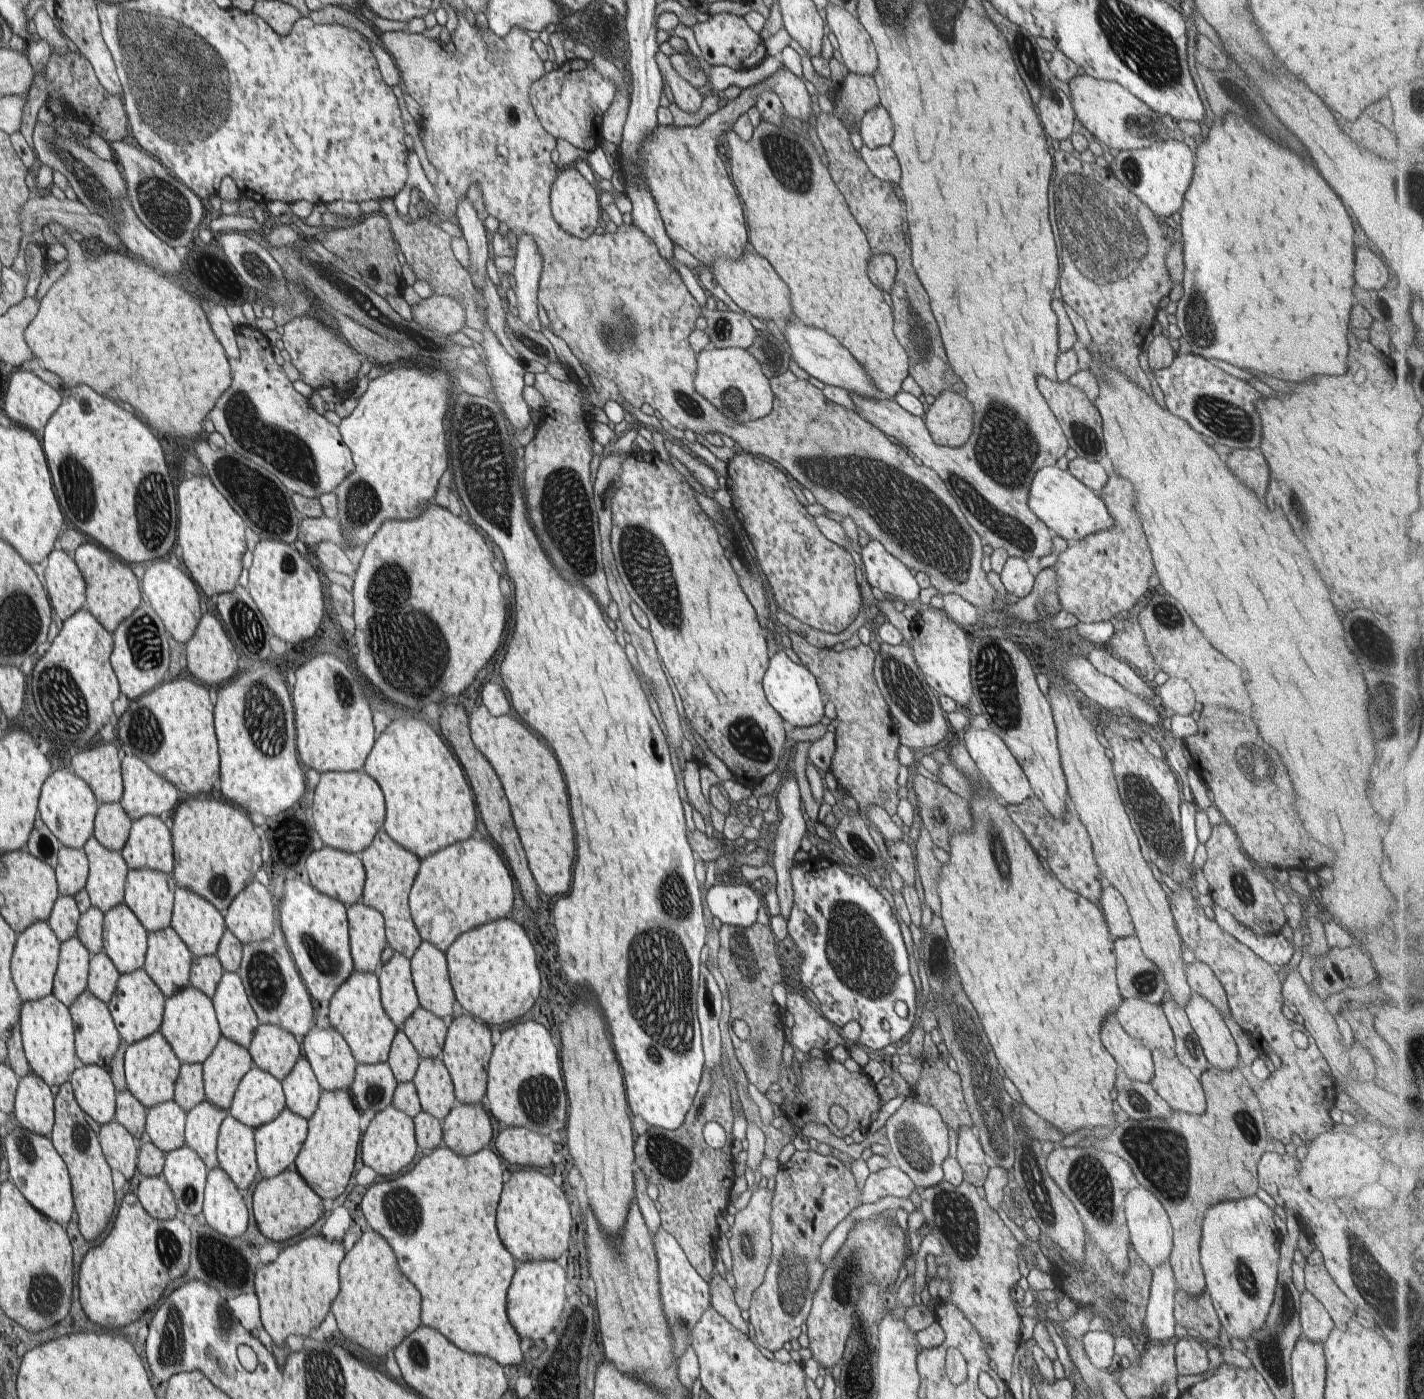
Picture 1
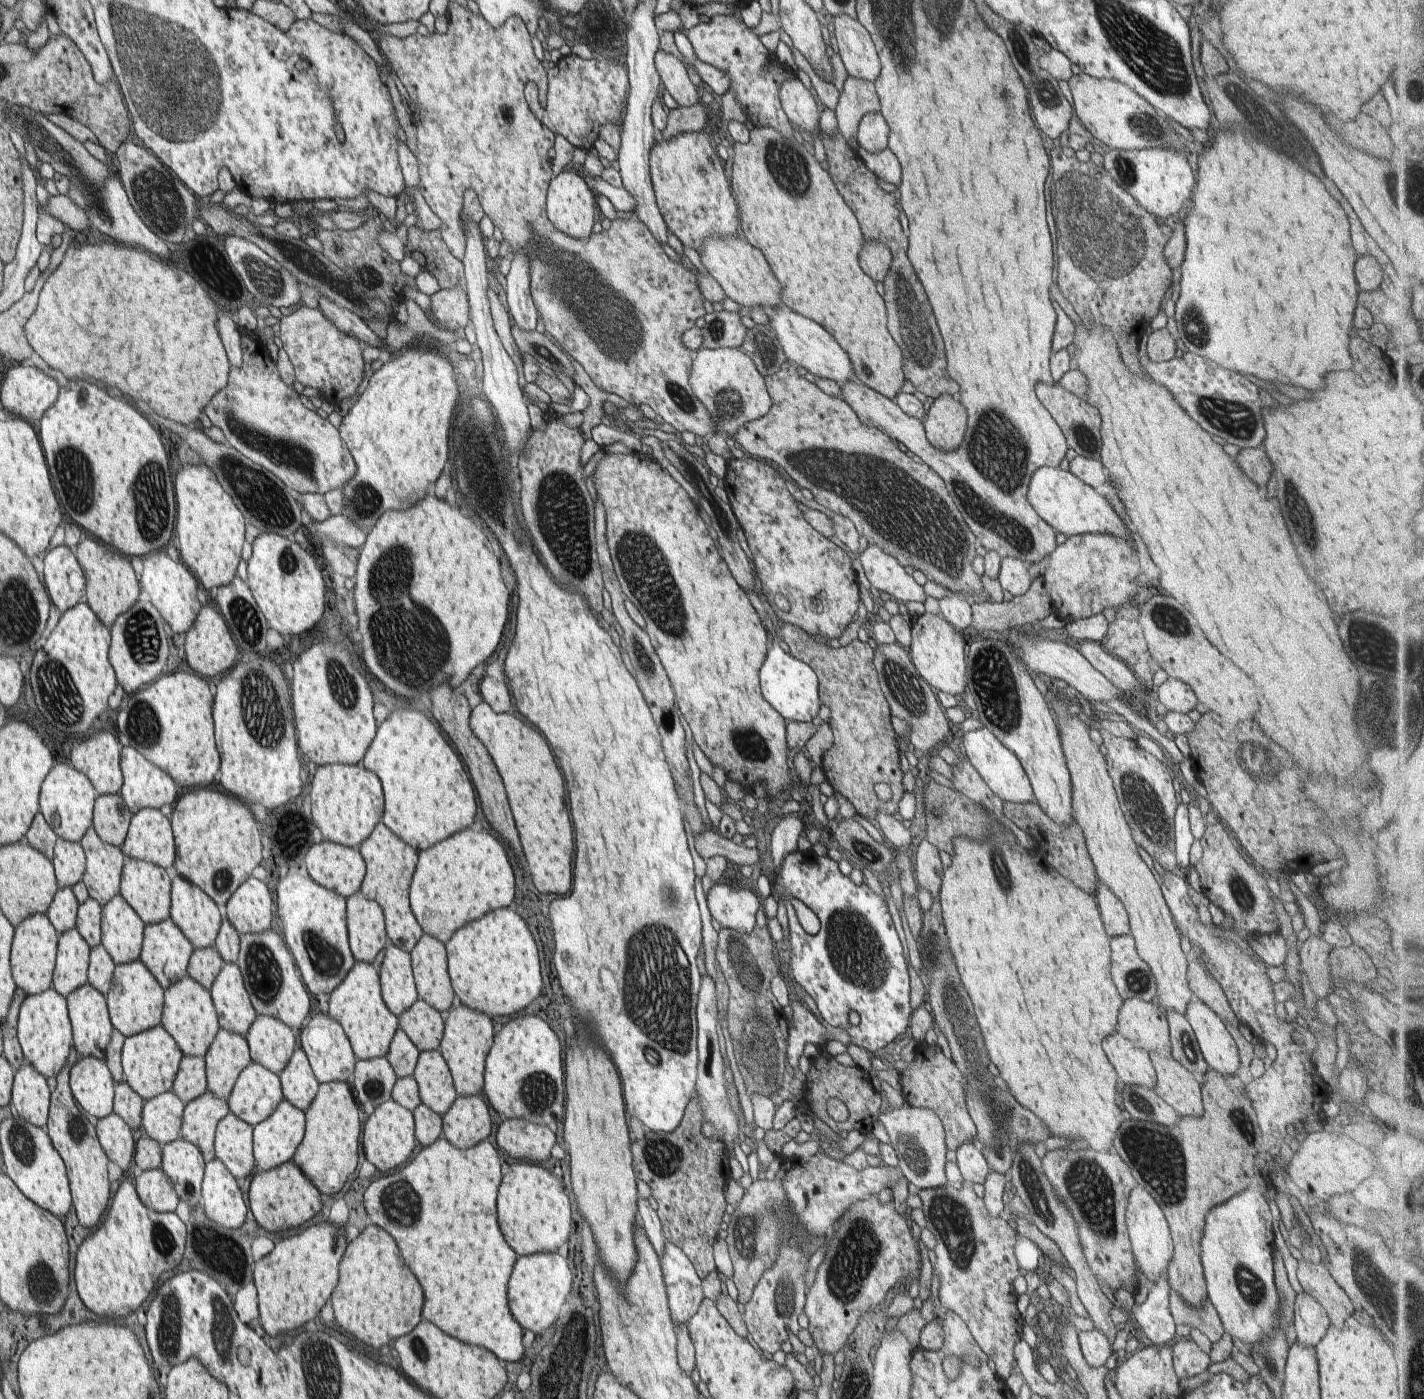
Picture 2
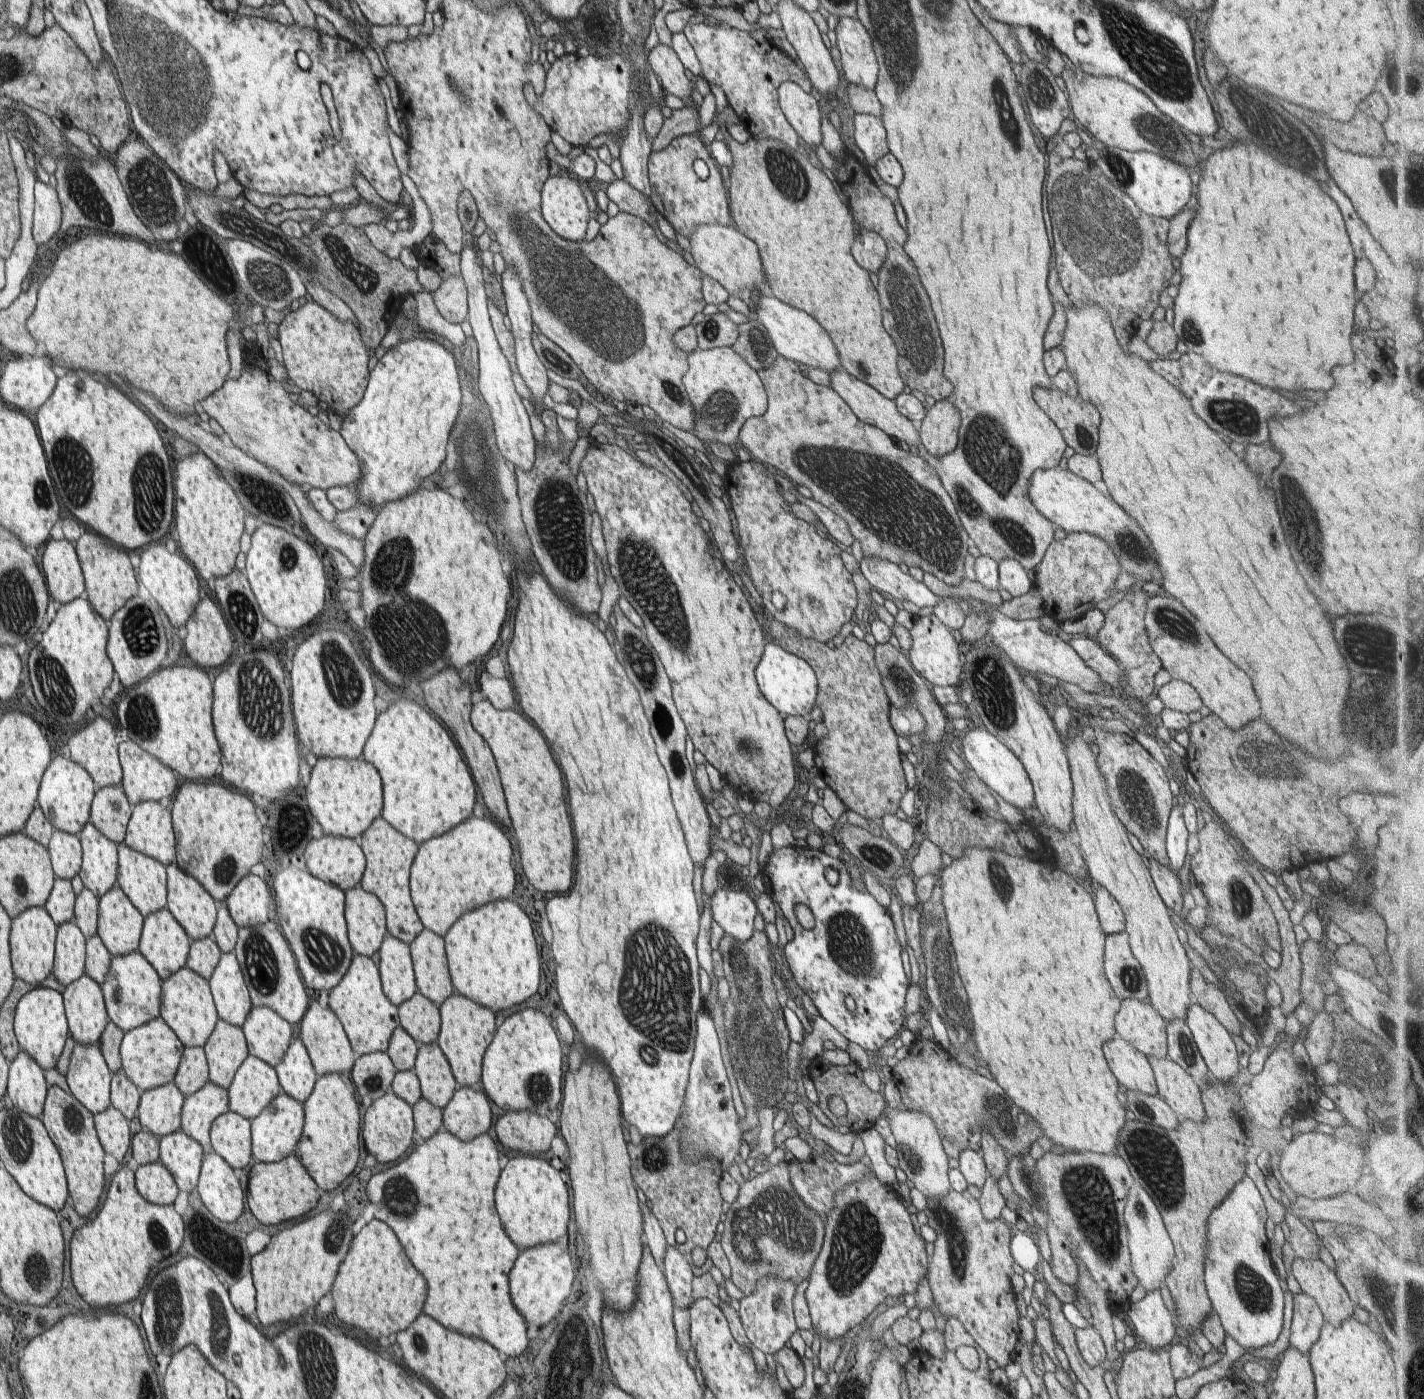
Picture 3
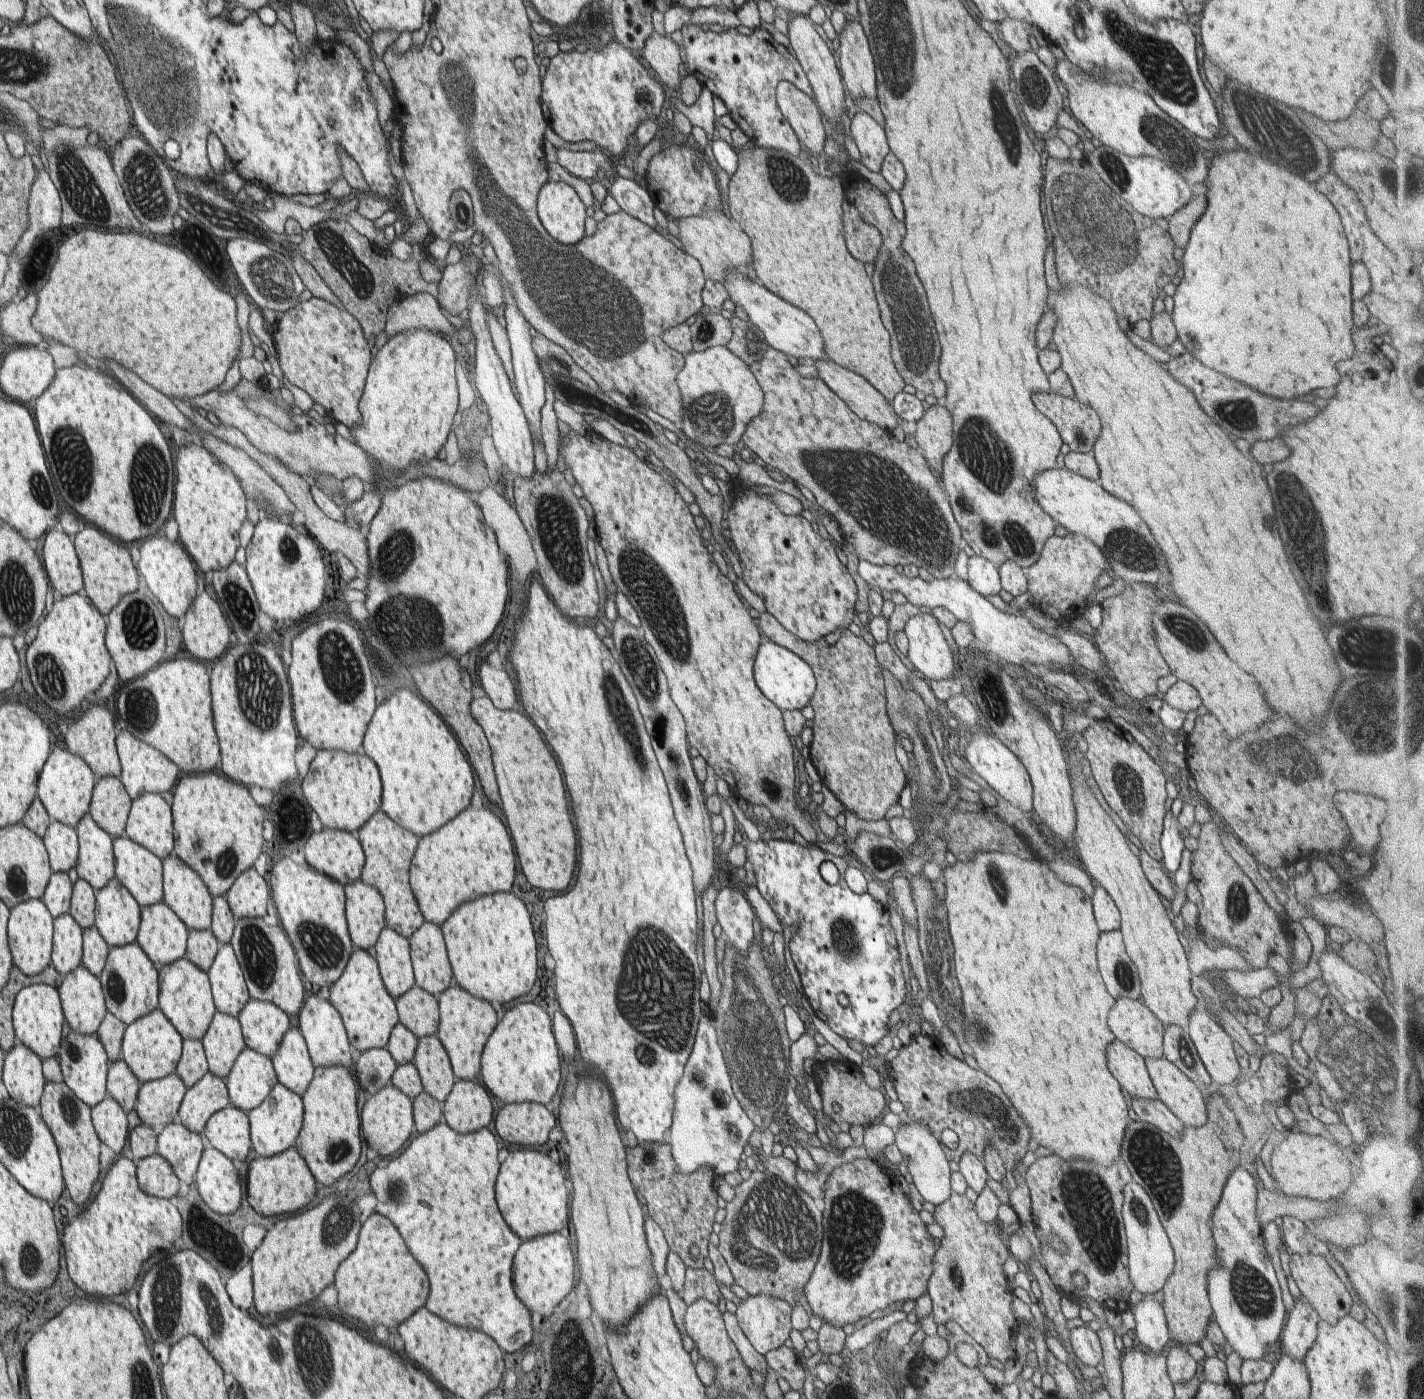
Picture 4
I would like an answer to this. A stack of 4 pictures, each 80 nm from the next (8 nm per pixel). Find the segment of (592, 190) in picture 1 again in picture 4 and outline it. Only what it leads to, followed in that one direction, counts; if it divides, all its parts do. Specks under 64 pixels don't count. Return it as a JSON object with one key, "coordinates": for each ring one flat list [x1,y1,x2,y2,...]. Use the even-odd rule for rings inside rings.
{"coordinates":[[551,181,540,191,540,197,537,202,537,216,545,230,553,238,556,238,558,242,562,242,563,245,574,246,586,236,586,207,574,191,574,188,566,184,566,182]]}

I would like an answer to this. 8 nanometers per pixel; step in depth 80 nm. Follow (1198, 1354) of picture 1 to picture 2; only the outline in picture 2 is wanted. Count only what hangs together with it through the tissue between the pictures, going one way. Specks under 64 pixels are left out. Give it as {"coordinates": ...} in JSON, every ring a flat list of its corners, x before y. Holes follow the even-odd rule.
{"coordinates":[[1191,1338,1176,1342,1171,1349,1173,1367,1180,1380,1203,1373,1211,1364,1208,1354,1202,1351]]}

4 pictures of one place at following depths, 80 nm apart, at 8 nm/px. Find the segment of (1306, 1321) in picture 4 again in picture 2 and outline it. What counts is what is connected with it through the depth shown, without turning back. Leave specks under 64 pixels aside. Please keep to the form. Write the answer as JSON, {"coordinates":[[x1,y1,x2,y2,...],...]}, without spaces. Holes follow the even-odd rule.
{"coordinates":[[1298,1293,1295,1298,1295,1332,1298,1344,1315,1347,1331,1325,1326,1309,1310,1294]]}

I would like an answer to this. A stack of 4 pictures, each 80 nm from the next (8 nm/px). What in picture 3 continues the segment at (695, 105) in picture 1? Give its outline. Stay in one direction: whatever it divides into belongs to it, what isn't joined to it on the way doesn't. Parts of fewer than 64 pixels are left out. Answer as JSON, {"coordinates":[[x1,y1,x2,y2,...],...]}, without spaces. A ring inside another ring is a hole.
{"coordinates":[[658,44,650,50,648,62,661,84,663,94,671,94,688,103,694,82,686,78,686,70,672,46]]}

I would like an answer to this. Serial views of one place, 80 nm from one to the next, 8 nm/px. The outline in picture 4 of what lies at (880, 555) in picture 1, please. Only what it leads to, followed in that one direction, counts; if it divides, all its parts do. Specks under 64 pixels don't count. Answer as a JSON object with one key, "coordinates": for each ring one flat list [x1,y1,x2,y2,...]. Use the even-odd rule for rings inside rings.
{"coordinates":[[860,559,858,574,868,583,871,589,878,592,900,592,908,602,916,606,928,606,930,609,937,607,946,608,957,621,967,623,971,626,974,640,970,642,967,653,981,653,1000,659,1004,664,1012,663,1022,667,1022,664,1033,664,1049,668,1056,673,1072,673,1076,660,1072,658,1070,650,1066,648,1052,631,1034,628,1030,620,1024,615,1005,613,995,608,986,598,976,593,966,580,957,575,948,578,935,578,925,581,922,578,907,578,904,574,892,572,893,568,888,566,874,566,873,563]]}

